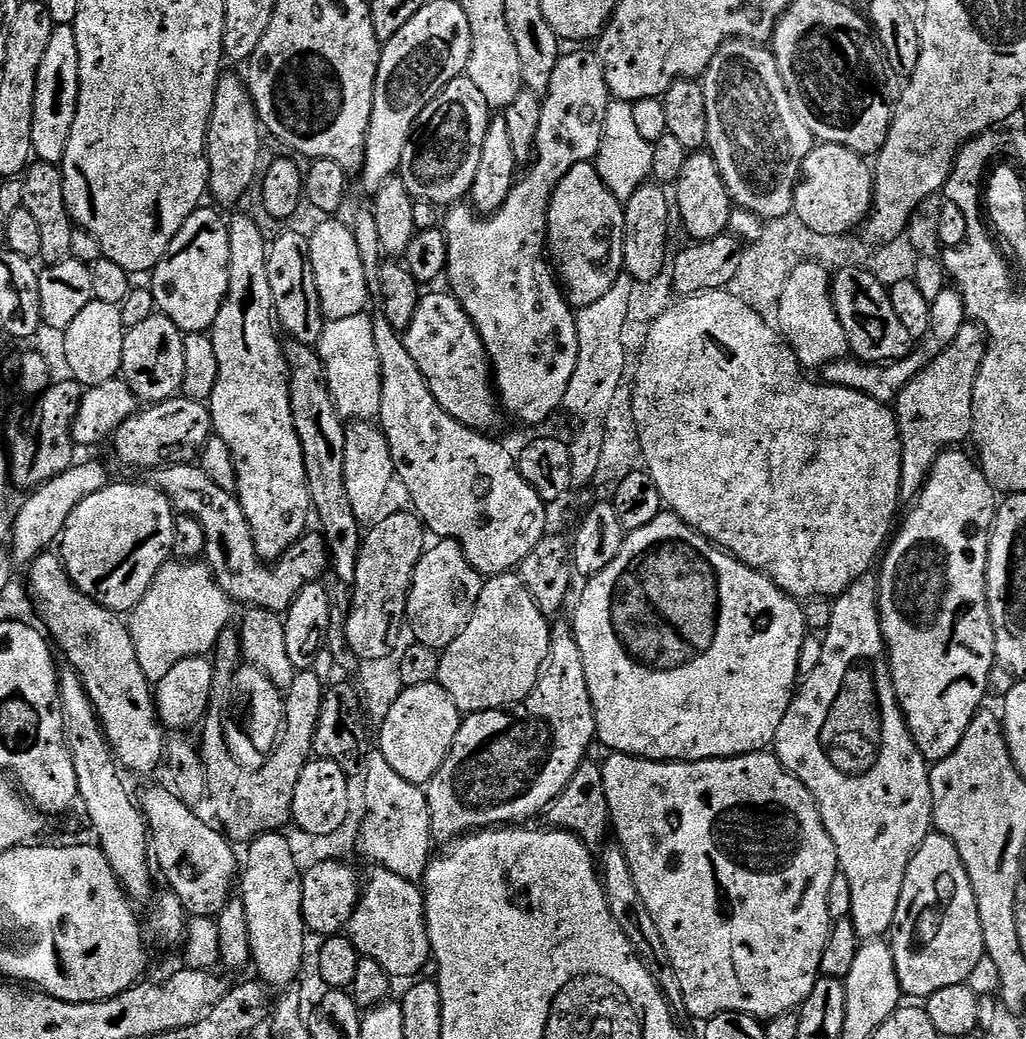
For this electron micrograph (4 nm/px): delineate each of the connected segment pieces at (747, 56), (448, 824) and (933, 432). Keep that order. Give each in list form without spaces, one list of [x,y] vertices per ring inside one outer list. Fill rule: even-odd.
[[[728,40],[714,54],[702,83],[708,123],[706,148],[722,174],[722,182],[726,182],[733,205],[758,214],[765,222],[791,213],[796,203],[796,183],[814,146],[814,137],[806,122],[798,118],[798,110],[794,110],[794,102],[790,102],[790,94],[782,82],[782,74],[778,74],[778,62],[771,51],[760,42]]]
[[[557,619],[551,625],[552,637],[548,647],[548,656],[544,660],[544,669],[540,672],[538,682],[534,690],[522,701],[515,705],[511,710],[493,710],[490,712],[474,712],[465,715],[460,721],[460,729],[452,743],[452,749],[448,751],[447,758],[442,762],[442,766],[434,774],[434,778],[428,781],[426,793],[429,806],[429,822],[431,824],[431,835],[438,841],[451,842],[461,836],[467,836],[470,832],[478,832],[486,828],[497,826],[520,826],[525,822],[532,822],[536,815],[543,813],[553,800],[558,798],[558,794],[574,778],[580,764],[585,763],[588,747],[596,740],[596,715],[594,706],[590,698],[590,690],[586,686],[586,670],[582,666],[582,650],[578,650],[578,638],[576,631],[572,629],[571,623],[567,619]]]
[[[965,322],[962,330],[958,330],[958,338],[949,348],[944,349],[934,362],[927,364],[917,376],[900,392],[900,397],[894,401],[894,411],[900,441],[902,442],[902,466],[900,467],[900,495],[905,501],[915,501],[920,494],[920,489],[928,480],[928,472],[932,463],[938,459],[941,452],[960,446],[972,435],[972,395],[974,394],[974,382],[980,369],[980,363],[984,357],[986,347],[986,336],[979,324]]]

